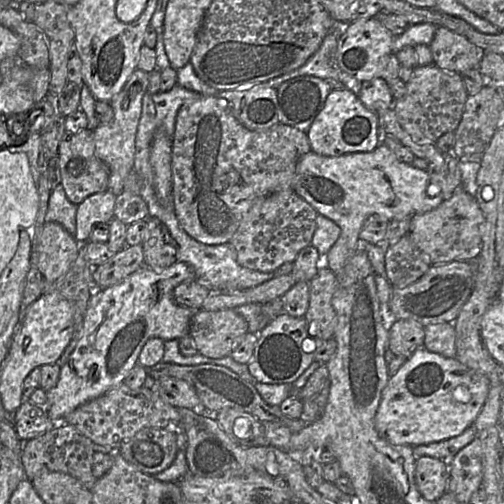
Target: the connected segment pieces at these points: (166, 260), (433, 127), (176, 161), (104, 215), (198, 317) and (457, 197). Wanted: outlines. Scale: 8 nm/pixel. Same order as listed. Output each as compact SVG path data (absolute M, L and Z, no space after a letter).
M148 217L142 240L144 265L163 270L176 262L176 242L157 217Z
M436 65L416 66L405 94L395 100L393 109L400 126L418 144L435 143L443 134L457 129L468 98L462 75Z
M202 95L198 100L186 101L179 109L175 131L172 136L171 150L171 179L172 179L172 198L174 212L184 231L195 240L207 244L217 245L229 242L239 227L239 224L251 206L260 198L265 198L275 192L282 190L292 190L295 178L296 165L300 157L311 151L307 134L289 125L278 123L265 130L250 130L243 126L233 117L221 104L216 96Z
M110 191L87 197L77 205L75 239L79 243L89 241L92 228L97 223L109 223L114 219L116 195Z
M233 309L196 311L189 336L199 354L209 358L229 356L236 342L248 332L247 321Z
M458 187L452 197L435 209L412 216L409 235L429 256L432 265L452 261L476 261L482 247L485 217L474 196Z

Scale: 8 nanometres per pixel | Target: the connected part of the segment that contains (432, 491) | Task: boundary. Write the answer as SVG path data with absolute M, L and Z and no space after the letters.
M427 456L416 459L414 479L426 501L435 503L447 492L448 478L449 462Z

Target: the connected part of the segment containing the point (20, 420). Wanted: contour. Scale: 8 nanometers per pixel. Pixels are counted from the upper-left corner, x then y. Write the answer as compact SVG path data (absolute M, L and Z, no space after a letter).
M23 401L14 413L14 428L21 440L30 440L51 430L56 425L47 415L30 401Z

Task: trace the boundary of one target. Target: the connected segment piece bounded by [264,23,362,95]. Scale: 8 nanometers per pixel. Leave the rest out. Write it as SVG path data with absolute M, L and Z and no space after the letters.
M334 23L334 27L323 39L319 49L301 67L272 78L264 84L277 89L283 82L299 76L315 76L327 81L341 82L347 89L358 95L362 82L344 72L336 58L337 42L346 24Z

